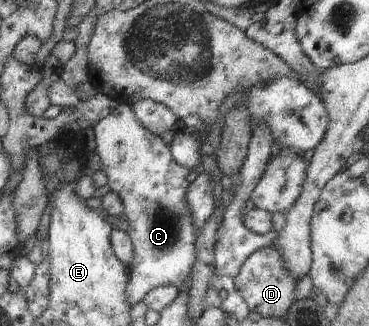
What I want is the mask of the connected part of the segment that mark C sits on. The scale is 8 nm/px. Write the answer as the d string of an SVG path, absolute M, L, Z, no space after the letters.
M118 104L108 116L93 127L100 158L100 169L106 174L107 185L117 193L125 204L129 225L128 234L132 237L135 260L129 265L130 280L127 295L131 306L144 300L152 289L159 286L177 286L189 279L193 265L197 261L198 227L188 200L188 189L192 184L187 181L191 173L188 166L176 161L174 151L157 134L151 133L137 117L130 104Z

